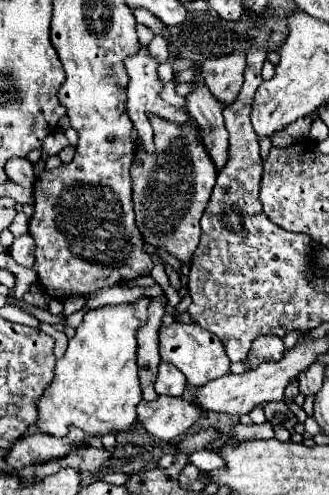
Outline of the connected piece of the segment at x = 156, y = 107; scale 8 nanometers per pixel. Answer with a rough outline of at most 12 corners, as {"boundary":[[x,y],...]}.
{"boundary":[[141,45],[125,59],[127,113],[133,121],[133,163],[155,151],[149,113],[177,125],[189,113],[161,99],[159,63]]}

